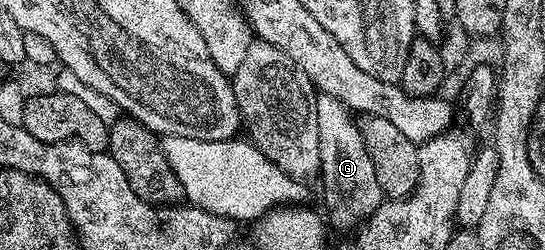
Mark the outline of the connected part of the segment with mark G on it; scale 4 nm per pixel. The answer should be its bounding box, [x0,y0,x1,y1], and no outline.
[317,94,383,230]

